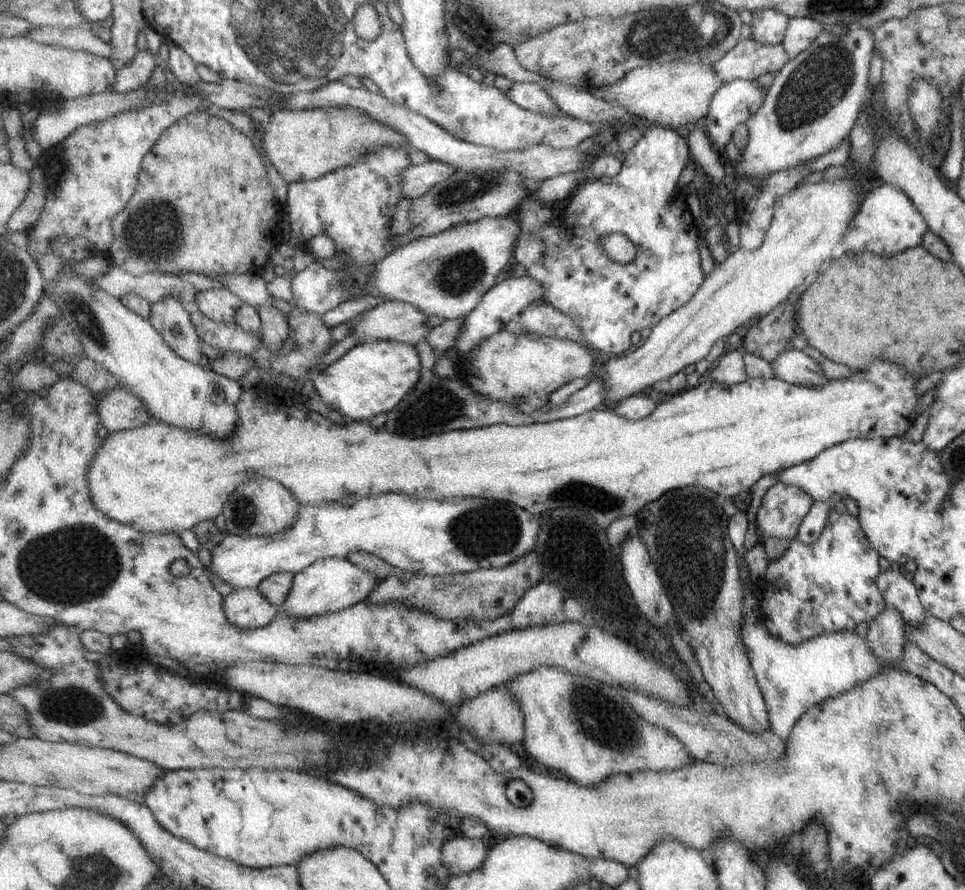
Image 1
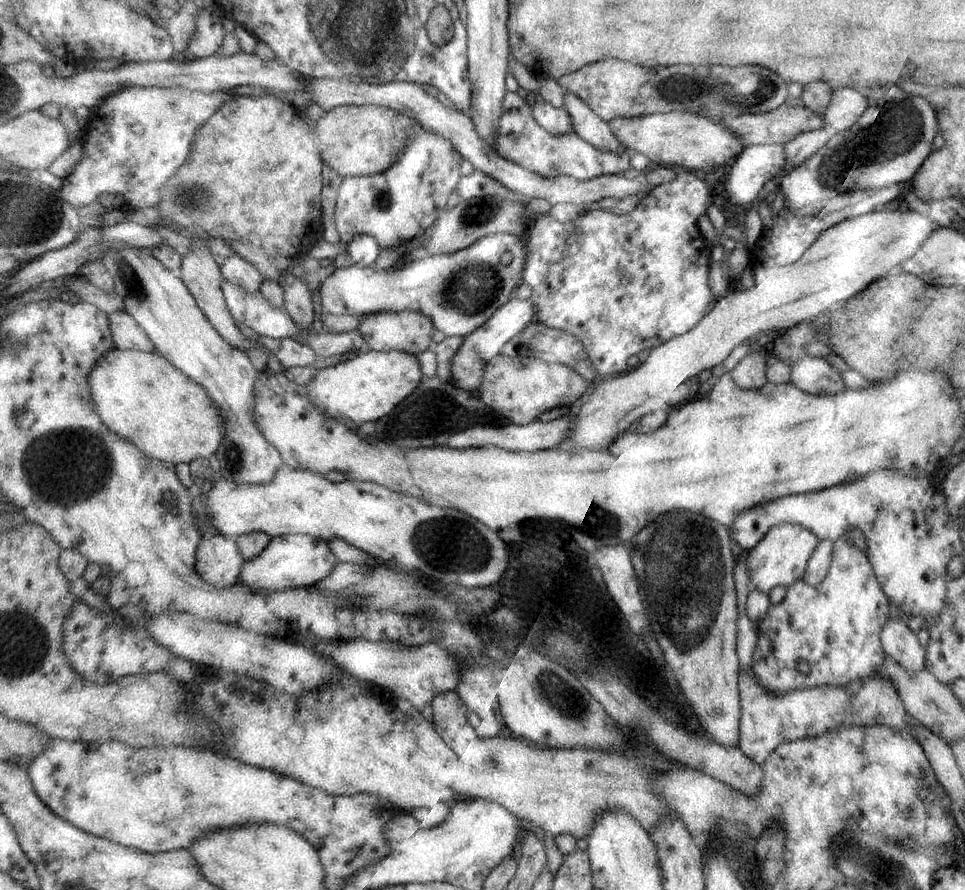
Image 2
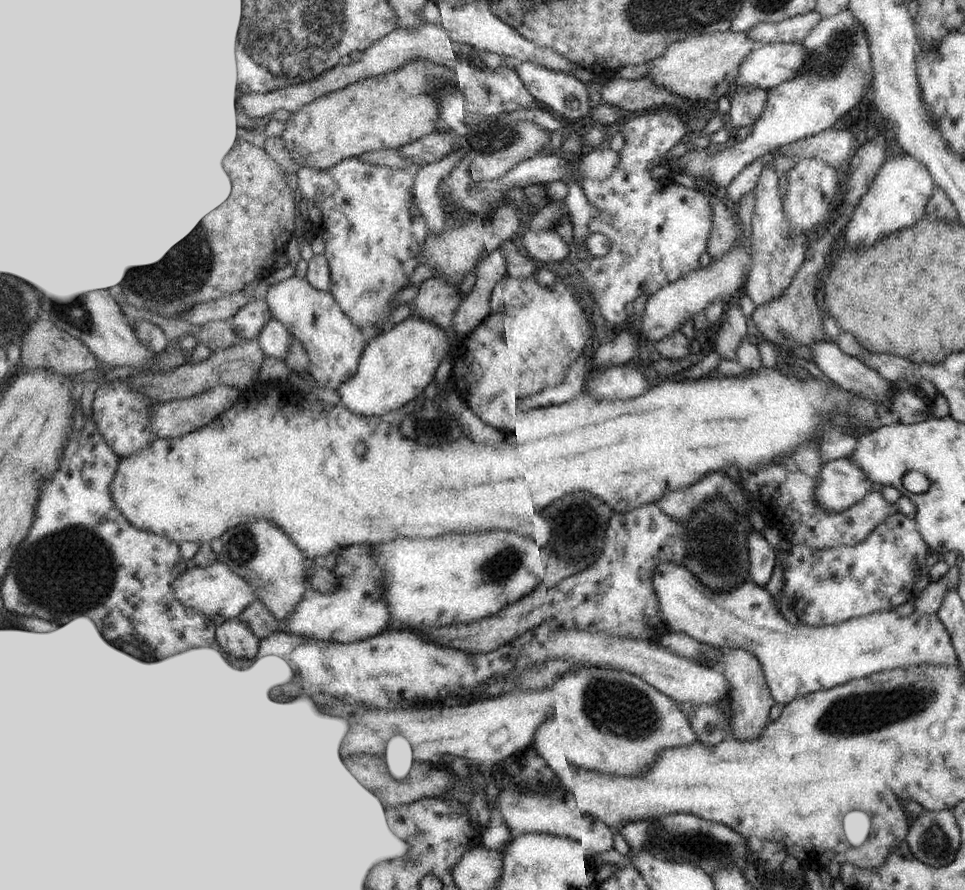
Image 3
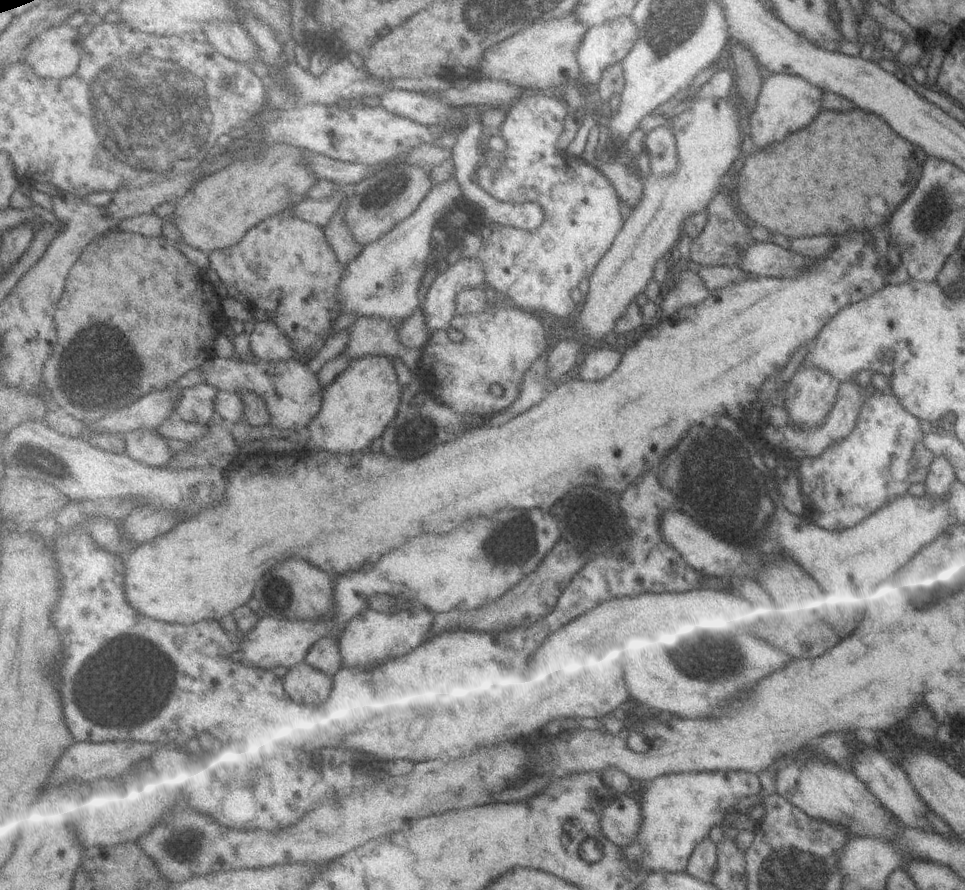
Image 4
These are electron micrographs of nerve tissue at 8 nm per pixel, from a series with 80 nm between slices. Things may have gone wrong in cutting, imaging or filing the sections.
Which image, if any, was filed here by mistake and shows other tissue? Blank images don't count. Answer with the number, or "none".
none

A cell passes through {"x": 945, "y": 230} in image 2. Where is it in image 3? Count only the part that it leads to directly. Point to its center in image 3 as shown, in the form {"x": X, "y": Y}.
{"x": 900, "y": 192}

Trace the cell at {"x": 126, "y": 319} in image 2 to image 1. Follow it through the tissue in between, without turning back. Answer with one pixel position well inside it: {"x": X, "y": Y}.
{"x": 122, "y": 410}

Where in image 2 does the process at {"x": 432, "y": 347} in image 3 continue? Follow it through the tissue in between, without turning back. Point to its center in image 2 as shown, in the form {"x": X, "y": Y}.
{"x": 361, "y": 391}

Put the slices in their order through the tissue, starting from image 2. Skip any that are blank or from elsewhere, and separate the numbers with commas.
2, 1, 4, 3

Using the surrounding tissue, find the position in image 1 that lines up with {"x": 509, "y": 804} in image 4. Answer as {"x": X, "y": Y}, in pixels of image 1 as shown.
{"x": 368, "y": 794}

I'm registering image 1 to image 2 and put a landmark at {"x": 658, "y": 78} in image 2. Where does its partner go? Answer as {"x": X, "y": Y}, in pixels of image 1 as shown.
{"x": 622, "y": 30}

